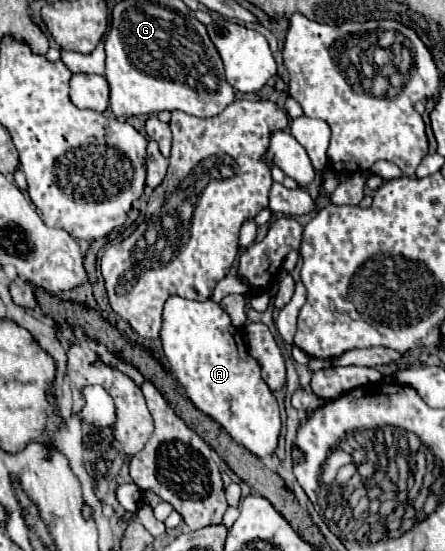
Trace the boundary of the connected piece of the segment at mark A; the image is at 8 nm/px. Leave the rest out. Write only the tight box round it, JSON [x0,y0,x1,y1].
[161,297,281,459]

